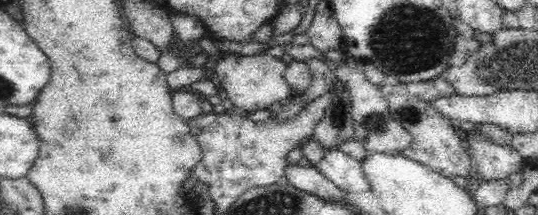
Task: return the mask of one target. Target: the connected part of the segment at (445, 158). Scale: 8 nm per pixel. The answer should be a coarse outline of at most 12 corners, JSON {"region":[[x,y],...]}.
{"region":[[380,85],[411,135],[397,152],[441,176],[475,170],[459,131],[404,86]]}

